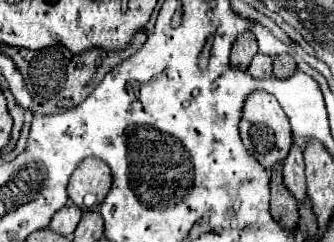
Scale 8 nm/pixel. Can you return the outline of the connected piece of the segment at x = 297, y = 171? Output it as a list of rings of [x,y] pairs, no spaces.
[[[293,143],[289,149],[287,161],[283,163],[283,175],[287,189],[297,197],[297,201],[303,201],[303,197],[307,197],[303,173],[303,149],[297,143]]]

